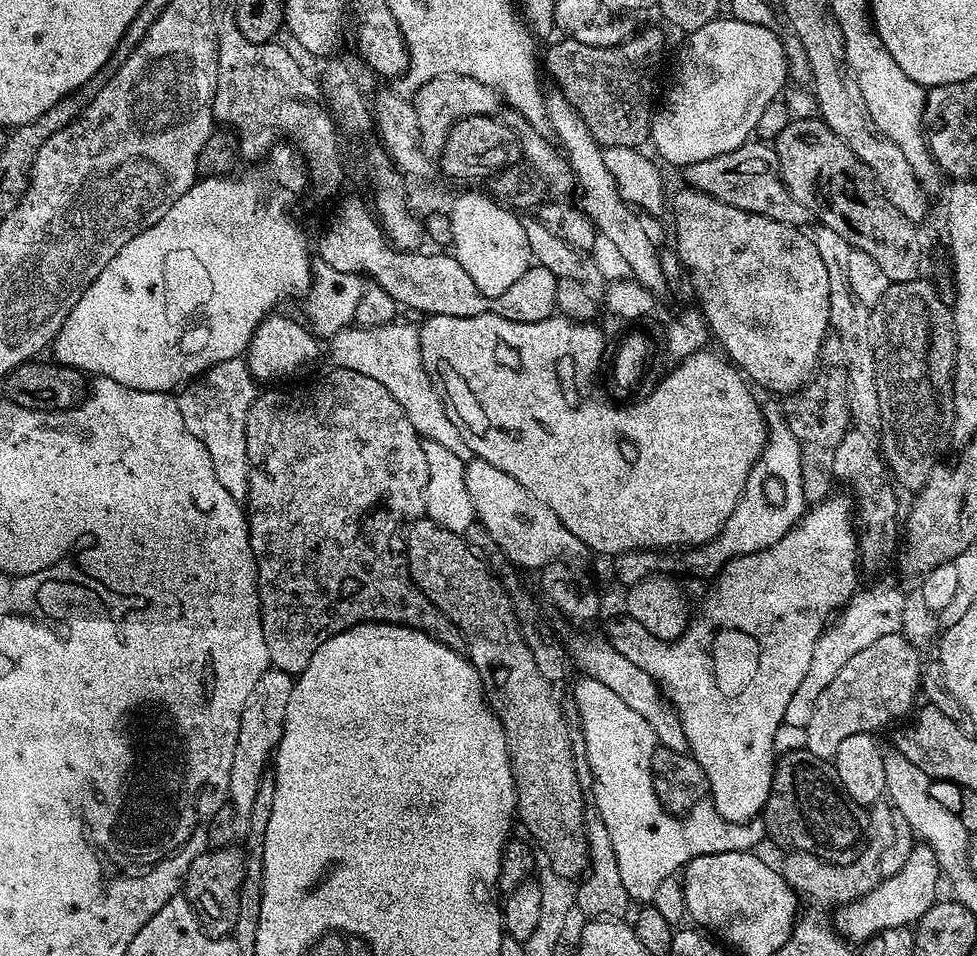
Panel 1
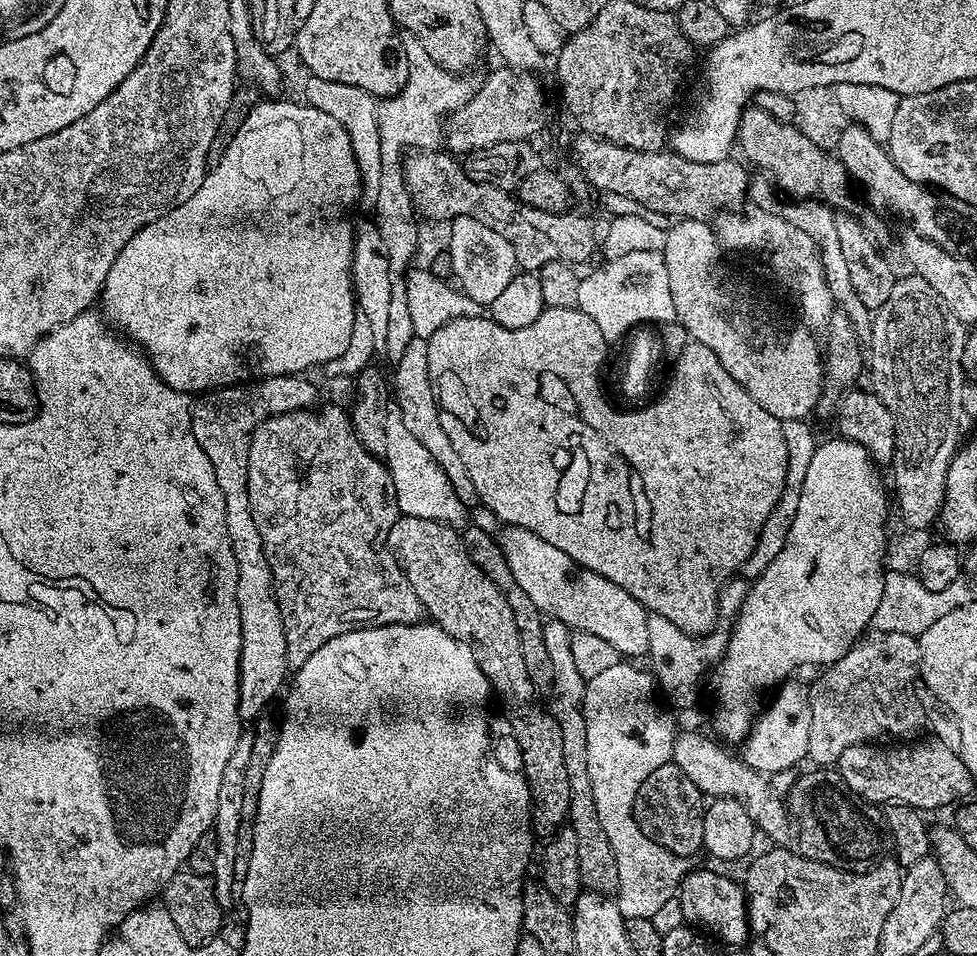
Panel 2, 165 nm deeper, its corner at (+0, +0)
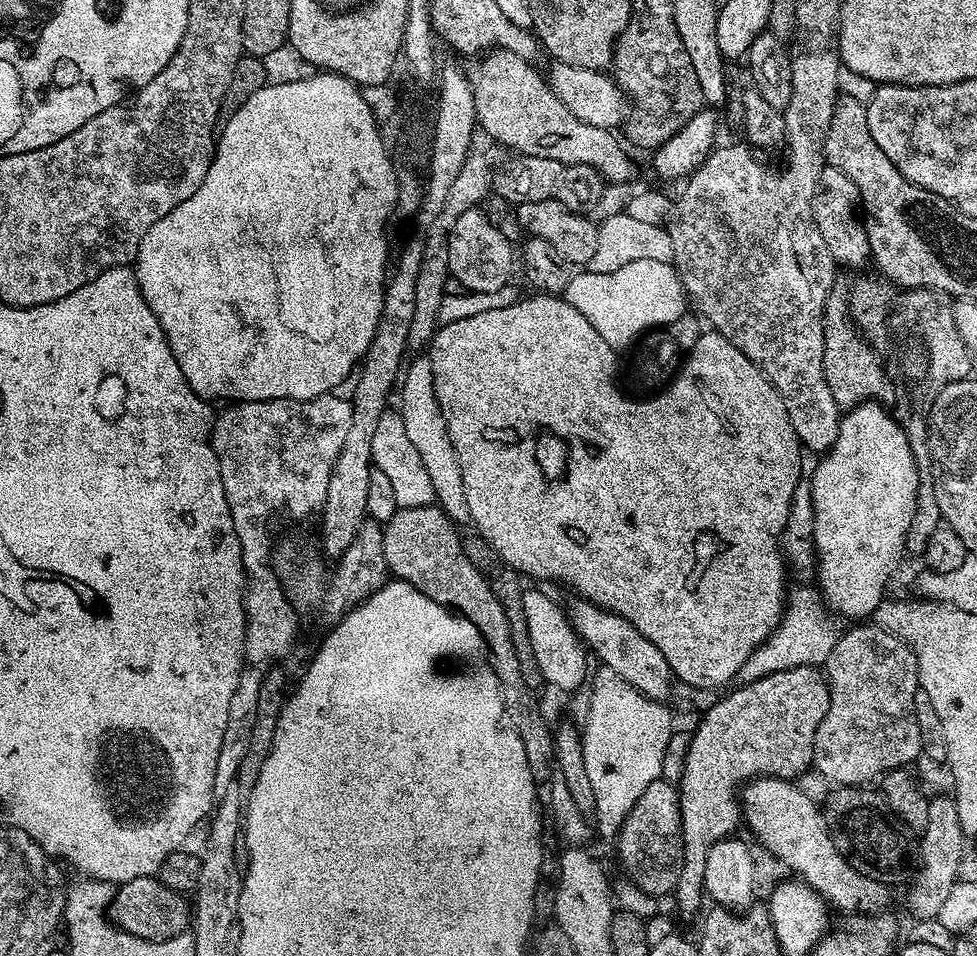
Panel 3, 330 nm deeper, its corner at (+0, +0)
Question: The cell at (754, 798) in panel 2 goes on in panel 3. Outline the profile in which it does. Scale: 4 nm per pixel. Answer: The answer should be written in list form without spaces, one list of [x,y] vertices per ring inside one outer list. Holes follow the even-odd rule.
[[[761,776],[757,779],[748,781],[742,789],[742,795],[739,797],[742,809],[742,820],[750,831],[756,835],[756,840],[773,856],[776,860],[781,860],[789,868],[793,877],[799,878],[805,884],[809,884],[816,891],[825,904],[833,909],[841,908],[844,914],[880,914],[885,911],[884,908],[891,902],[892,896],[889,885],[878,882],[874,878],[866,878],[850,862],[838,854],[834,842],[828,833],[828,827],[824,821],[824,813],[819,803],[815,804],[802,789],[799,783],[789,780],[777,780],[775,776]]]

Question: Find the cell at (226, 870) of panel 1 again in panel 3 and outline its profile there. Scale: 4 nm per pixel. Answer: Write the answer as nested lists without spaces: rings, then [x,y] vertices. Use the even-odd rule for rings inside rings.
[[[156,876],[134,878],[119,885],[112,893],[112,904],[108,908],[108,916],[116,927],[143,940],[169,940],[175,936],[185,935],[192,923],[192,913],[189,897],[183,892],[170,890]]]

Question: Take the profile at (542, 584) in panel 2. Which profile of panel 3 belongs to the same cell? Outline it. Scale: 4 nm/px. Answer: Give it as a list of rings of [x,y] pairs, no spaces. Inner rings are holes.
[[[576,598],[573,601],[572,608],[567,609],[568,619],[576,629],[577,636],[590,649],[591,655],[595,659],[597,656],[603,667],[614,670],[618,678],[630,682],[630,686],[634,686],[634,690],[638,690],[646,698],[667,701],[667,696],[672,692],[674,677],[666,658],[662,658],[662,650],[658,650],[658,646],[654,646],[650,638],[638,634],[638,630],[634,630],[634,626],[626,622],[626,618],[607,612],[606,609],[591,604],[589,600]]]

